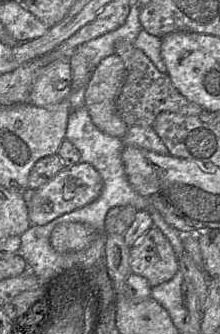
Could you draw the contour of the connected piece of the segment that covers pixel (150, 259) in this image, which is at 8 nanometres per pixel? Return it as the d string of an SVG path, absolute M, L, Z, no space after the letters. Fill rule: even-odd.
M155 226L131 247L129 265L131 273L144 277L151 287L170 280L179 270L171 243Z

